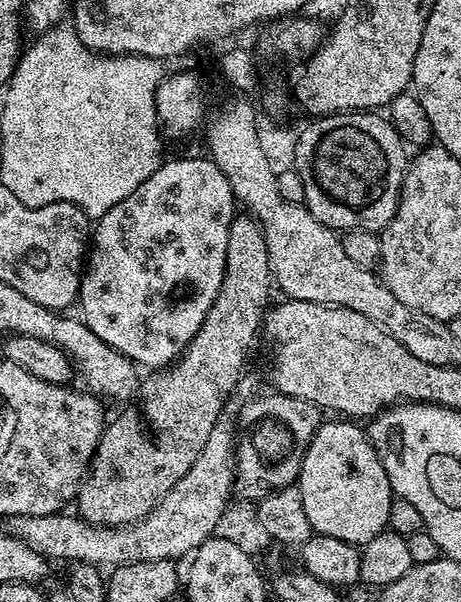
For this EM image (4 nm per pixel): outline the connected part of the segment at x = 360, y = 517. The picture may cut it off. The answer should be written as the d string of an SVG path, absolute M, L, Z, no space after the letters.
M346 418L330 419L319 424L316 430L304 454L296 487L304 498L304 511L308 513L308 522L314 527L317 535L340 538L349 544L361 546L376 538L376 534L387 531L388 510L392 499L388 474L384 474L384 466L380 462L378 451L372 446L369 435L354 425L357 423Z

